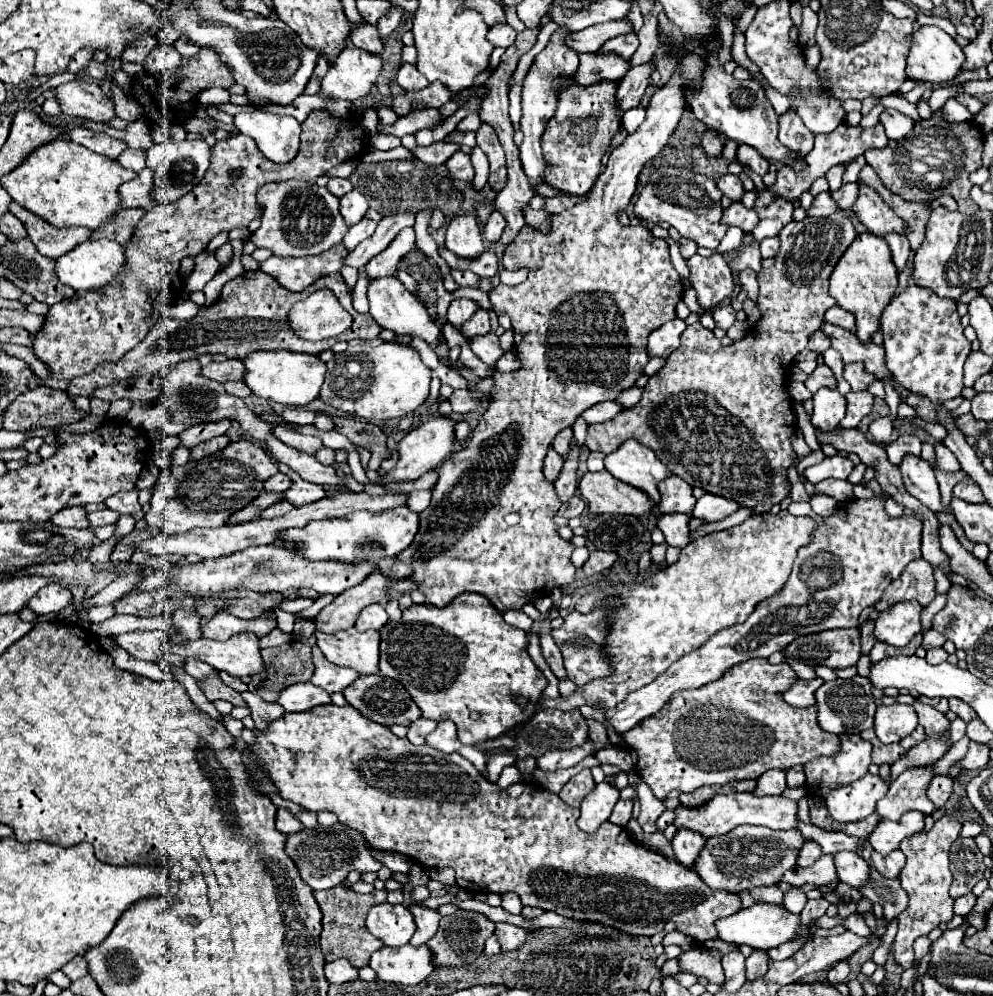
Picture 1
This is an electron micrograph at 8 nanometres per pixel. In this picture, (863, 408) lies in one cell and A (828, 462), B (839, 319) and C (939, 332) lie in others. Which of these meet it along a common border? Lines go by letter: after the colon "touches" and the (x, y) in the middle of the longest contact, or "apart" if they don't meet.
A: apart
B: apart
C: apart

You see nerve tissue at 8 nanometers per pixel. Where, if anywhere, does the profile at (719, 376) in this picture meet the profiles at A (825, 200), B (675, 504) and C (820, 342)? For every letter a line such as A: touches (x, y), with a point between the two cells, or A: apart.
A: touches (822, 216)
B: touches (682, 479)
C: touches (809, 337)

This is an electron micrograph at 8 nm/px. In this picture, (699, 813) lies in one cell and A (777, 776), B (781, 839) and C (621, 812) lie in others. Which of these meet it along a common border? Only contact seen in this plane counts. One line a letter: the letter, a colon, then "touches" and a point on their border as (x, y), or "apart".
A: touches (766, 795)
B: touches (752, 824)
C: apart

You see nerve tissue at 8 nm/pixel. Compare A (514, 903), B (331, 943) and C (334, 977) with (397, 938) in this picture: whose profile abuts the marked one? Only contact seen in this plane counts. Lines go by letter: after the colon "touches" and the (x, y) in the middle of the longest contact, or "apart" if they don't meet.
A: apart
B: touches (366, 926)
C: apart

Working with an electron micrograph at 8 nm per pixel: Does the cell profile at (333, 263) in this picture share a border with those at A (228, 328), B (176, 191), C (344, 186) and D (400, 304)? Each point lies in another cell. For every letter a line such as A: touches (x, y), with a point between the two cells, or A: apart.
A: touches (289, 289)
B: apart
C: apart
D: apart

